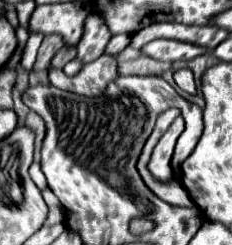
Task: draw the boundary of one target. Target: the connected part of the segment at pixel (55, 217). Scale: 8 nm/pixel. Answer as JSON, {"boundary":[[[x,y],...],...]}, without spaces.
{"boundary":[[[46,187],[46,189],[42,192],[42,195],[49,208],[47,220],[45,220],[44,226],[52,226],[60,223],[64,217],[64,208],[62,211],[62,205],[58,201],[58,198],[49,187]]]}

